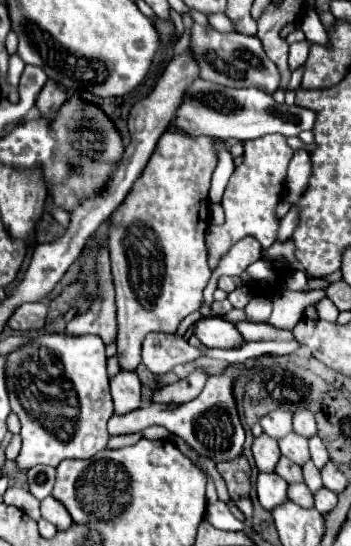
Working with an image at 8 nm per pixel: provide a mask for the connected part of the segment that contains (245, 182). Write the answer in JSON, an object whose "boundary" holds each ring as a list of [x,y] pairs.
{"boundary":[[[266,135],[262,139],[246,141],[244,143],[244,159],[234,169],[224,197],[222,207],[226,211],[226,221],[220,227],[212,227],[206,233],[206,247],[208,247],[208,261],[210,269],[216,269],[220,257],[240,239],[252,235],[262,243],[262,249],[267,250],[276,239],[278,219],[274,217],[274,209],[282,197],[284,181],[286,181],[286,167],[294,155],[294,151],[286,145],[286,137],[282,135]]]}

